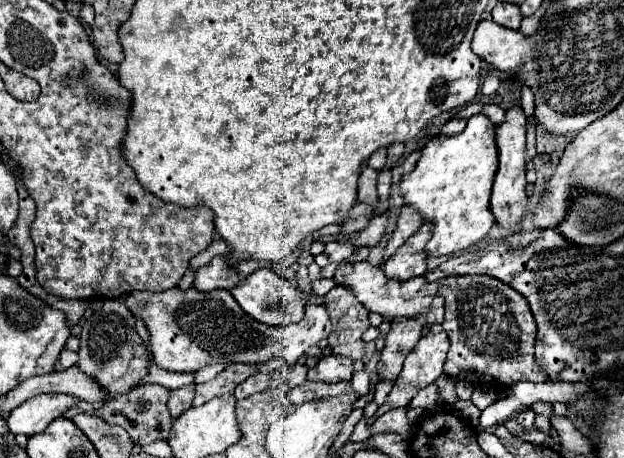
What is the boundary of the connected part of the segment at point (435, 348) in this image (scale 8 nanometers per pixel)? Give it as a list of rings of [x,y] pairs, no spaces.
[[[430,329],[412,349],[412,353],[406,357],[404,361],[404,369],[400,373],[400,377],[394,383],[394,389],[390,391],[390,395],[386,397],[386,403],[376,411],[376,417],[394,409],[394,407],[408,407],[412,397],[422,389],[428,387],[430,383],[434,383],[442,373],[444,373],[444,361],[446,361],[446,353],[448,353],[448,335],[444,329]]]

